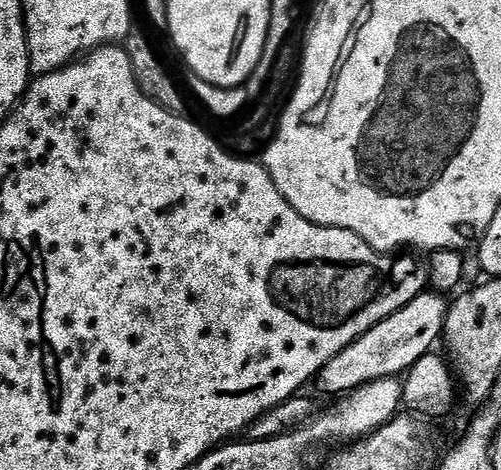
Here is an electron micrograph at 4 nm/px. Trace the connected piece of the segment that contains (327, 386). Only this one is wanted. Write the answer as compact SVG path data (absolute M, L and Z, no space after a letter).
M424 292L418 294L405 308L393 312L385 320L381 320L369 332L365 332L353 344L349 344L317 375L319 390L323 394L342 396L369 384L373 380L394 378L406 375L421 356L432 353L437 343L443 337L443 325L447 319L448 299L439 292Z

